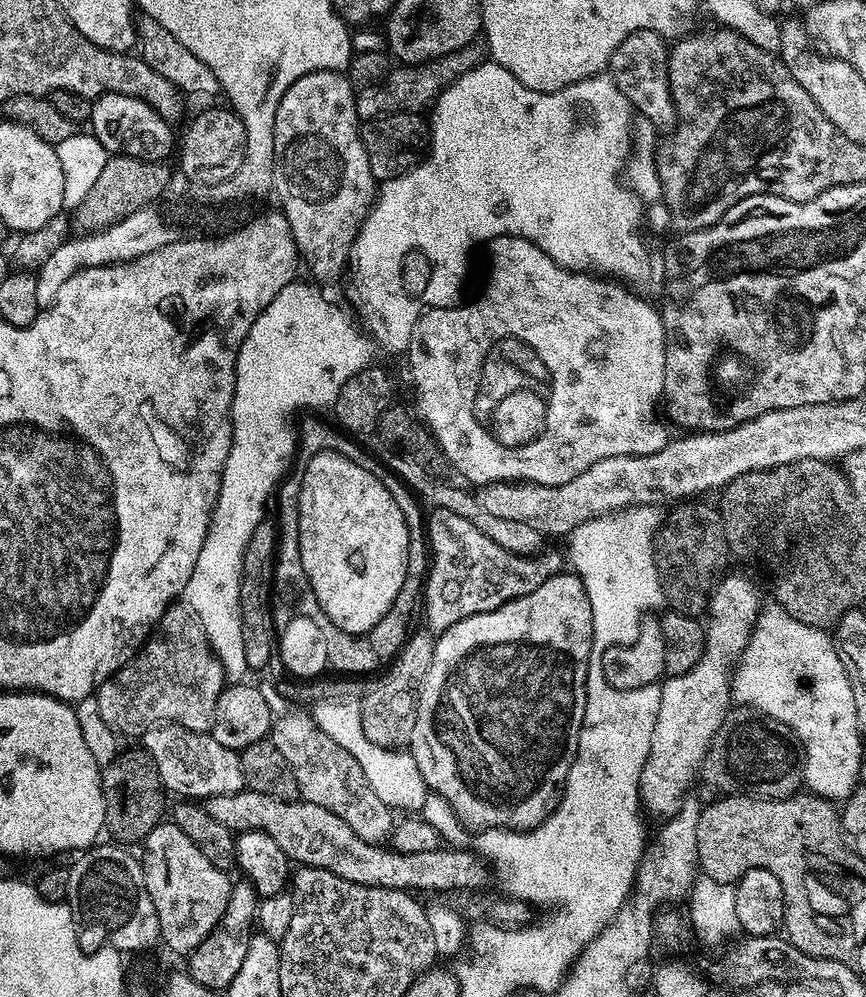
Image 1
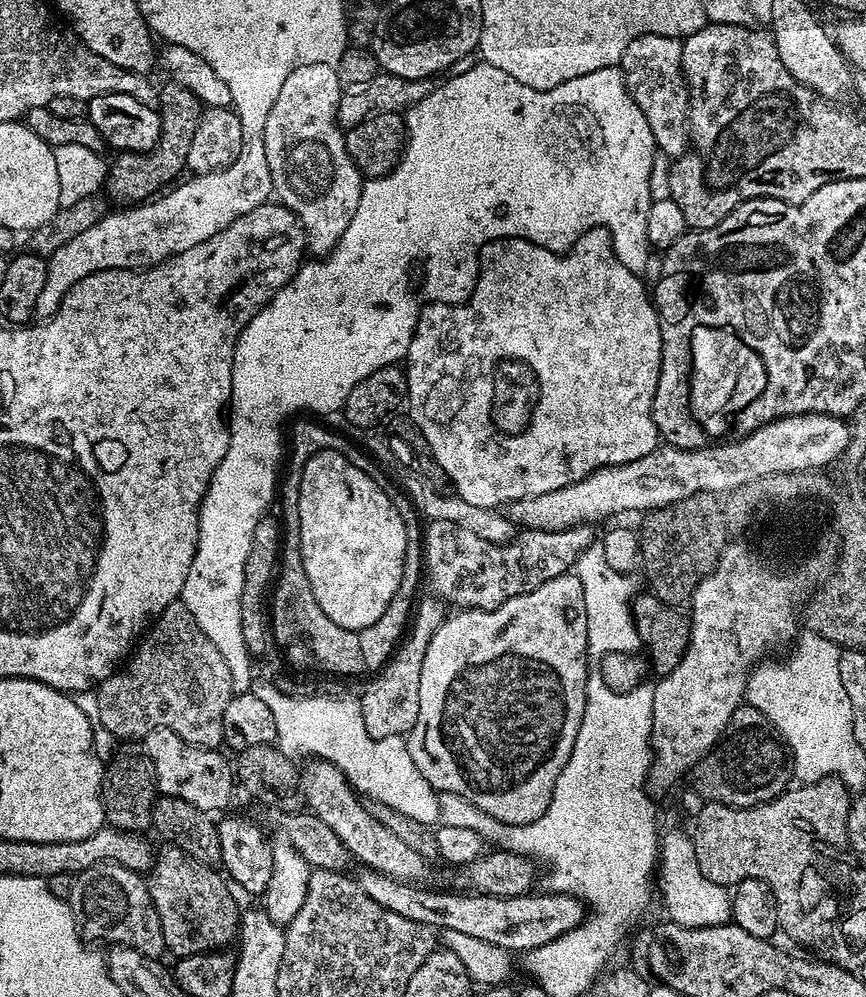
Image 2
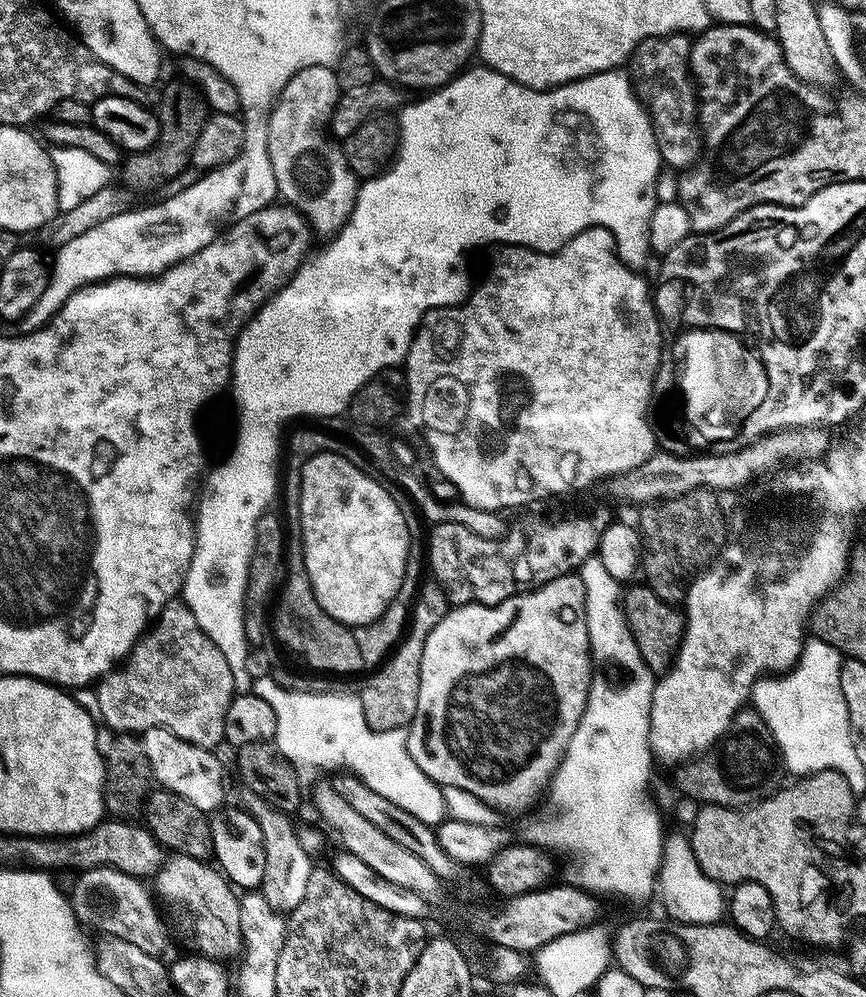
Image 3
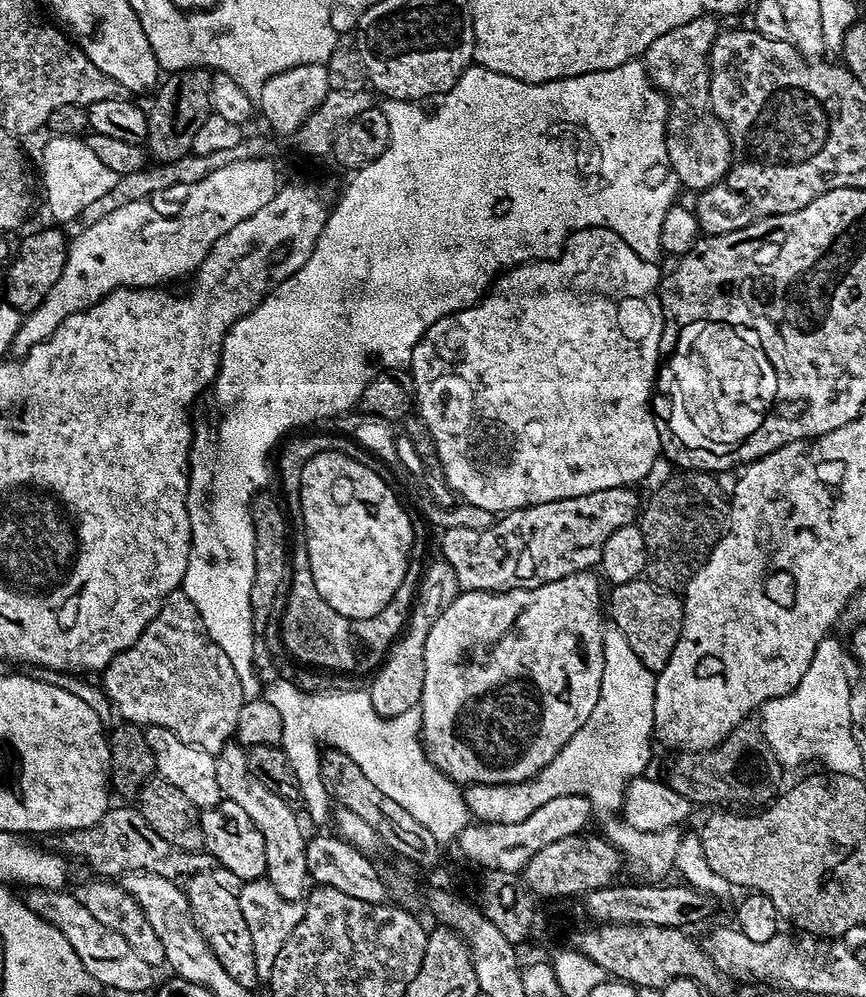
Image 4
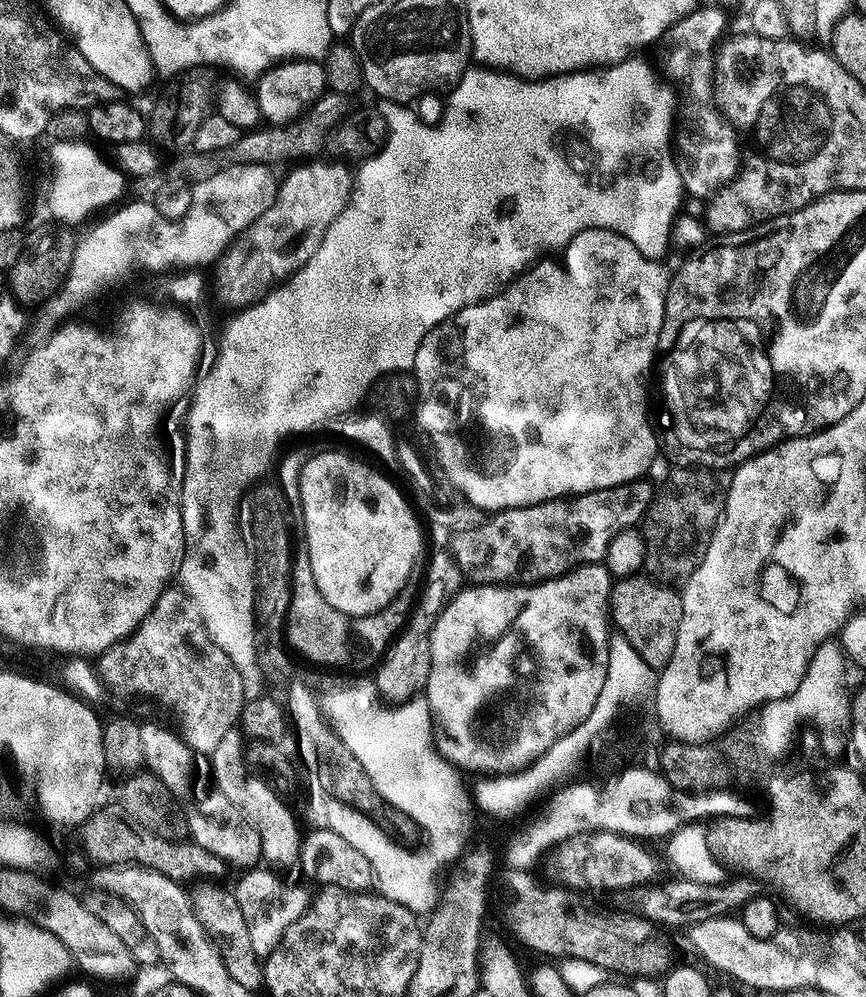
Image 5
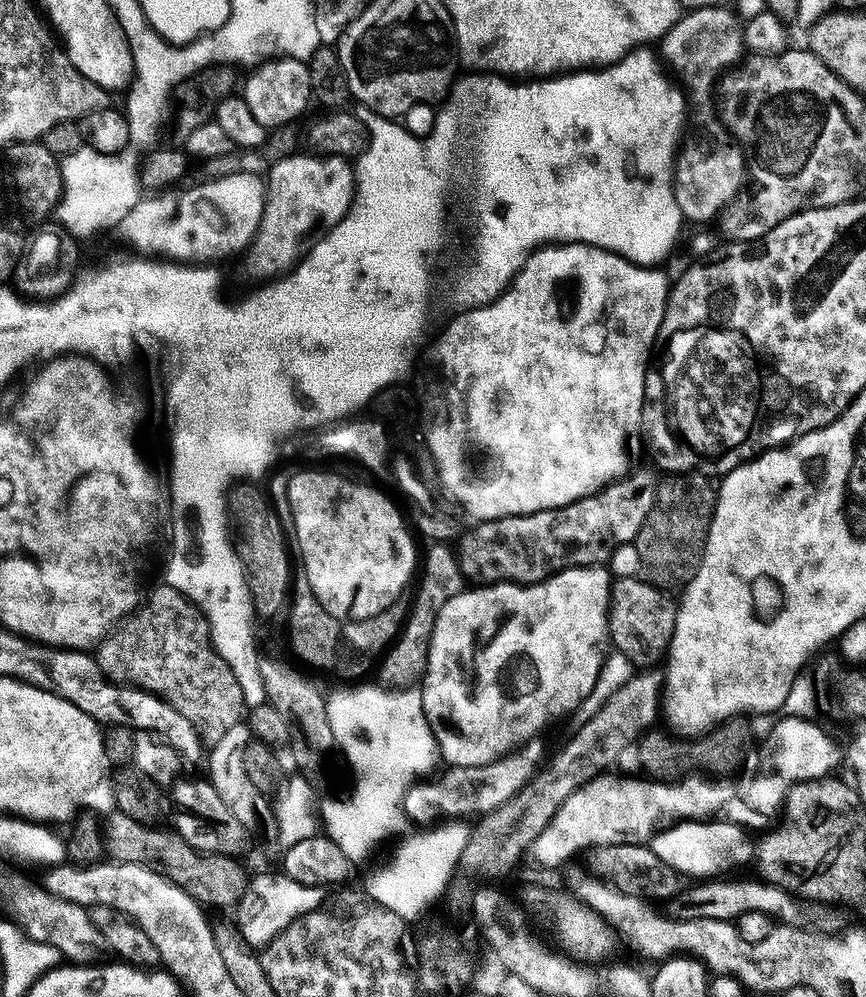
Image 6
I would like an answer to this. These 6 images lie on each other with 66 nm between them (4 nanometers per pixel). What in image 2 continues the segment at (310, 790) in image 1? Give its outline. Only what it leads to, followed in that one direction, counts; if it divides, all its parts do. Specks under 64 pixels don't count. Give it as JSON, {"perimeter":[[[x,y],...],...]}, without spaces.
{"perimeter":[[[319,758],[311,759],[301,769],[301,795],[307,809],[334,830],[339,840],[347,846],[349,855],[355,859],[357,857],[361,865],[392,879],[421,881],[428,867],[427,861],[380,823],[369,809],[366,810],[356,790],[336,764]]]}

